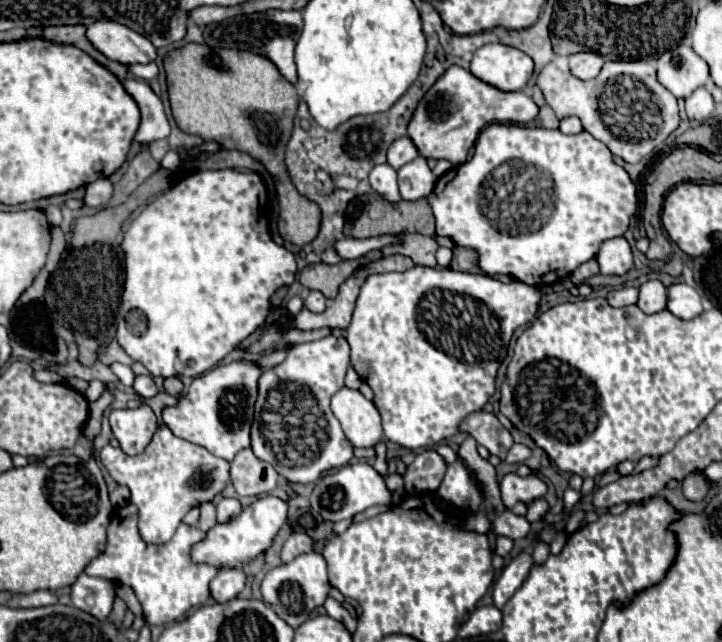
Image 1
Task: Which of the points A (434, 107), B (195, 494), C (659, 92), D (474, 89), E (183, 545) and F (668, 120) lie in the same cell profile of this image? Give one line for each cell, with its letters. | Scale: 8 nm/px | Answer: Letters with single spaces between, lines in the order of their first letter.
A D
B
C F
E

